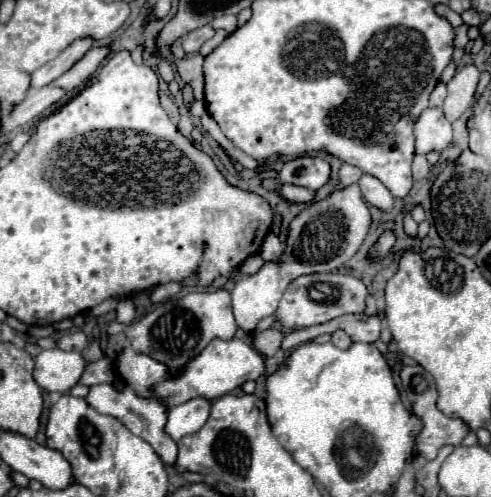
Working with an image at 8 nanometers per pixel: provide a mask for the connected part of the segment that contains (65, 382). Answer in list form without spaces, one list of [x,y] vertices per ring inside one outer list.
[[[60,348],[42,350],[36,356],[34,380],[46,392],[70,392],[82,378],[86,360],[80,352],[64,352]]]

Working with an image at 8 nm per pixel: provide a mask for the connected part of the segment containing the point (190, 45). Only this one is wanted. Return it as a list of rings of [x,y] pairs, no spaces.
[[[208,24],[208,26],[202,26],[202,28],[194,30],[194,32],[190,32],[190,34],[184,38],[182,46],[184,46],[186,52],[198,52],[200,46],[202,46],[206,40],[210,40],[212,36],[214,36],[214,28]]]

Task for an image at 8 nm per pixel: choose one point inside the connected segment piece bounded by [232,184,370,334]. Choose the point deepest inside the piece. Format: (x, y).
(327, 234)

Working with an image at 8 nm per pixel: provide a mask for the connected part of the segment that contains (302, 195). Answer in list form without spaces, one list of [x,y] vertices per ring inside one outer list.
[[[282,184],[282,196],[288,202],[314,202],[314,192],[302,186],[292,186],[292,184]]]

